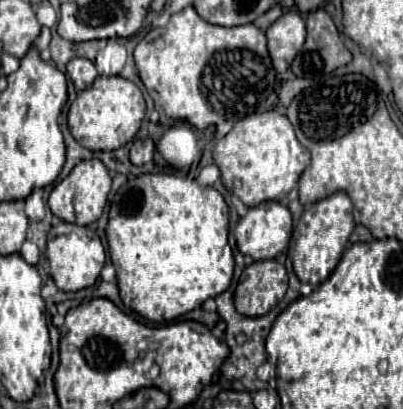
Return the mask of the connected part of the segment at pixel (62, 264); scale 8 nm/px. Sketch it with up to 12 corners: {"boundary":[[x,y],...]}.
{"boundary":[[76,223],[48,233],[46,257],[60,291],[96,283],[106,251]]}

